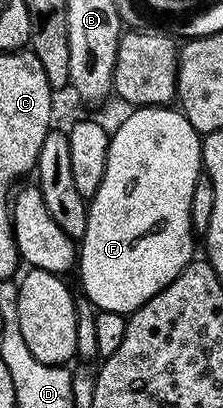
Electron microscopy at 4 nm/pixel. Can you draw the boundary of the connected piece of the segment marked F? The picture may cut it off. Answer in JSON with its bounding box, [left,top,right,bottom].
[77,106,203,314]

